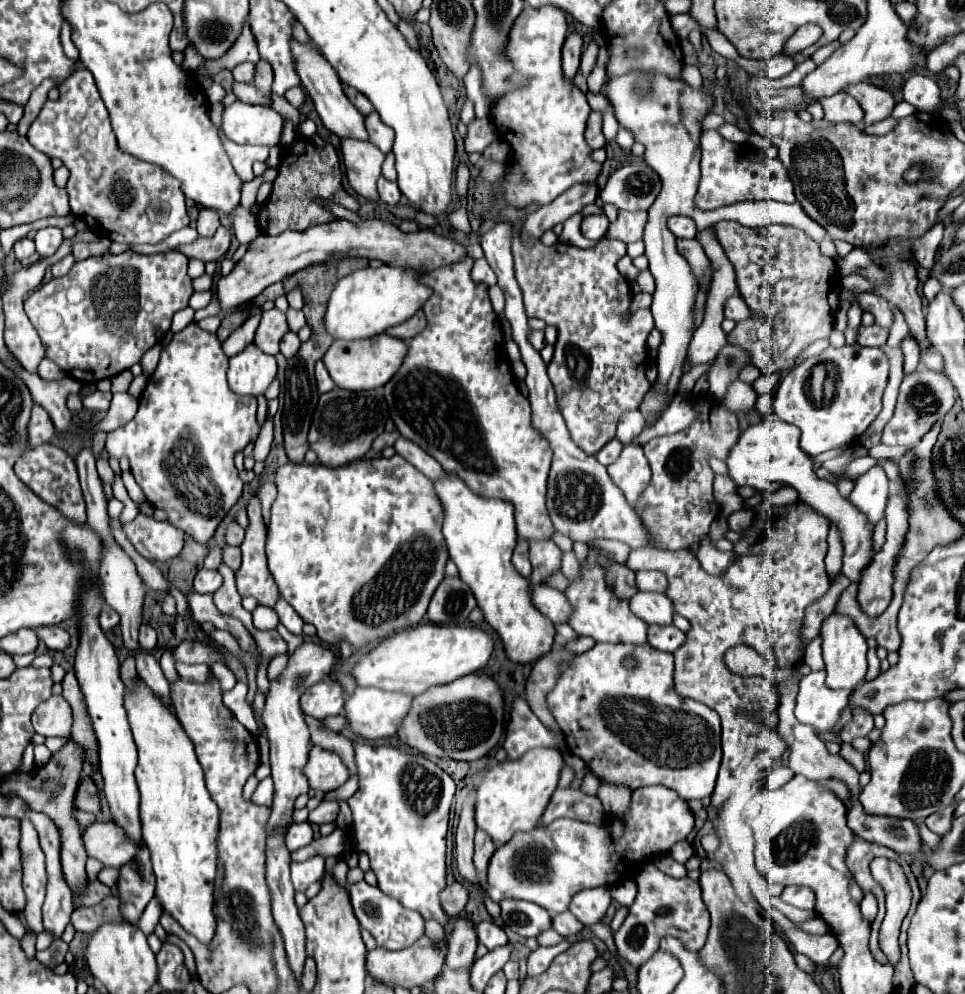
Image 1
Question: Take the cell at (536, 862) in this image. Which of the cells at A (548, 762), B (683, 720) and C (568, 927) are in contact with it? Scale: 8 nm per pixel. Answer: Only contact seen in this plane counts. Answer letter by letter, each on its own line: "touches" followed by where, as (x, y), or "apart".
A: touches (514, 834)
B: touches (665, 786)
C: touches (560, 912)

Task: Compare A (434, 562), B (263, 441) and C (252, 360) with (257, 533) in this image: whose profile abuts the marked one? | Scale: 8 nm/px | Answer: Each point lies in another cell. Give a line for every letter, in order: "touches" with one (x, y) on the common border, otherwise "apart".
A: touches (267, 563)
B: apart
C: apart

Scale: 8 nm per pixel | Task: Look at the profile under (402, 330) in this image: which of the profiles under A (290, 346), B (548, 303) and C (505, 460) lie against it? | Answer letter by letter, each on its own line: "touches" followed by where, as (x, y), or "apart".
A: apart
B: apart
C: touches (424, 328)

